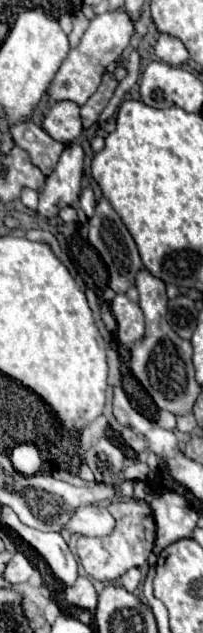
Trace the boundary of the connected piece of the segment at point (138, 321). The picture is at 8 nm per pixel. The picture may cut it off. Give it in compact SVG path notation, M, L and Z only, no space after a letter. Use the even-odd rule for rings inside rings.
M125 293L115 295L115 299L111 301L111 311L113 317L117 319L117 343L119 345L127 345L131 347L135 341L139 341L145 333L143 327L143 311L139 307L139 303L129 301L129 297Z

